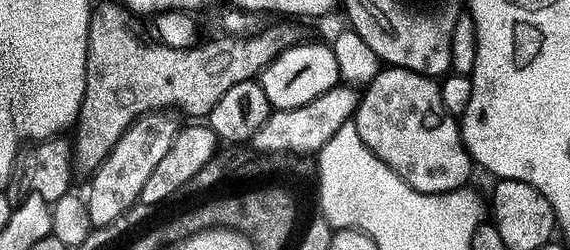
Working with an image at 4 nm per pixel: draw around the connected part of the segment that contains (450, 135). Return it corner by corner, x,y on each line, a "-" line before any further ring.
385,68
364,91
355,115
364,144
419,193
454,193
470,185
475,163
461,139
461,124
448,110
442,87
410,70

